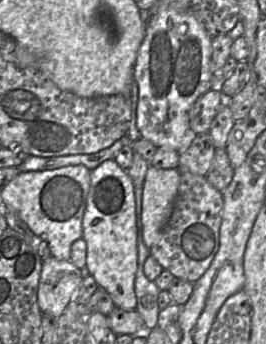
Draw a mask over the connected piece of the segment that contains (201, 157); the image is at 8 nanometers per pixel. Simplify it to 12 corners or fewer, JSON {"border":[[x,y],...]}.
{"border":[[198,133],[179,154],[179,172],[206,176],[215,149]]}

